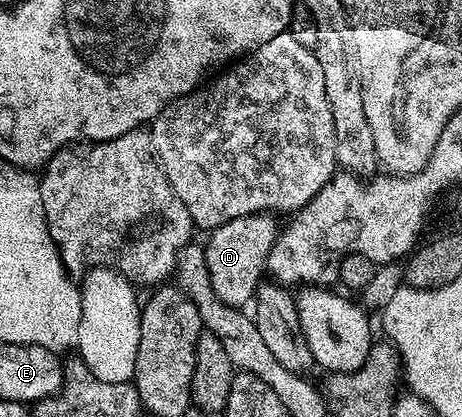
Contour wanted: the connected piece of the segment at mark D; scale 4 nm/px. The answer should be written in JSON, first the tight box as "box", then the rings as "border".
{"box":[203,213,279,308],"border":[[[269,213],[244,215],[208,232],[209,240],[203,243],[205,261],[211,289],[215,289],[215,297],[219,297],[219,301],[232,307],[244,308],[254,298],[257,284],[266,270],[265,262],[279,234],[279,223],[273,219],[276,218]]]}

